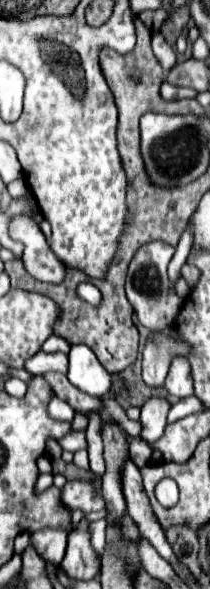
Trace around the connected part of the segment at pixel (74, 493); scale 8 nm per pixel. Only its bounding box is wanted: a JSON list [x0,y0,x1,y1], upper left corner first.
[61,478,105,512]

